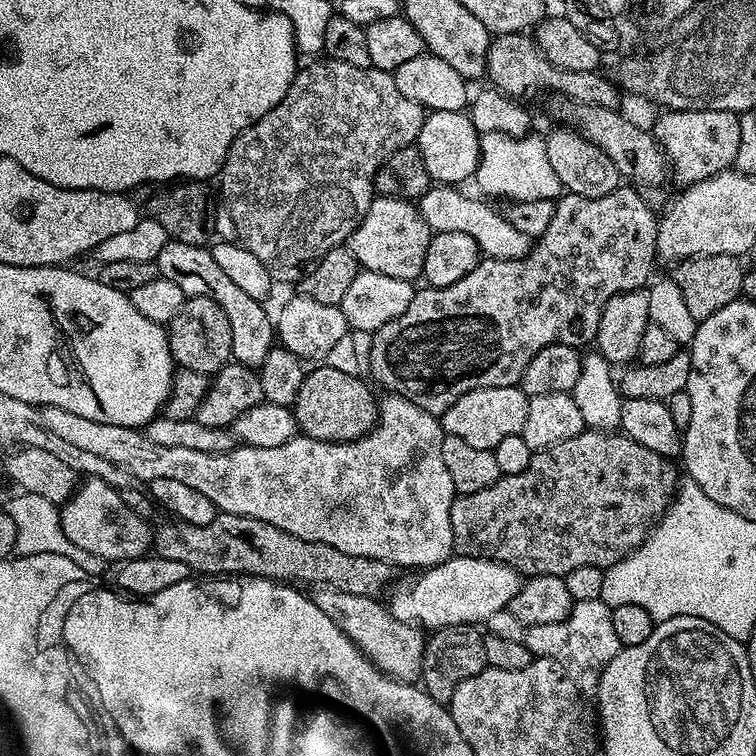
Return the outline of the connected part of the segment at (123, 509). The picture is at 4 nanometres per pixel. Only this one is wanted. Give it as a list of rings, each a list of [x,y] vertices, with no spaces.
[[[85,479],[77,487],[72,497],[60,508],[60,521],[62,530],[66,530],[66,538],[70,538],[74,546],[82,546],[82,550],[105,562],[133,560],[145,555],[152,546],[153,529],[149,521],[134,514],[134,510],[122,502],[117,489],[97,479]]]

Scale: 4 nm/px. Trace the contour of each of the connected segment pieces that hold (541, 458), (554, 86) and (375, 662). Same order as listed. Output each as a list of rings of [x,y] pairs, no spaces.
[[[585,430],[574,438],[566,438],[566,442],[558,442],[554,446],[543,448],[540,452],[533,452],[529,465],[520,474],[501,475],[500,480],[494,482],[494,486],[486,486],[486,490],[477,490],[474,494],[465,496],[457,495],[455,502],[450,506],[450,530],[454,530],[455,555],[479,560],[496,560],[499,564],[508,564],[515,568],[525,577],[565,576],[570,574],[570,570],[578,570],[578,566],[594,566],[606,570],[639,548],[667,512],[678,487],[678,475],[676,476],[676,468],[672,464],[675,463],[669,457],[654,454],[654,450],[646,450],[646,446],[638,446],[638,442],[619,431]]]
[[[515,32],[495,37],[488,46],[488,70],[486,73],[491,87],[519,102],[527,101],[527,96],[536,96],[539,92],[568,96],[590,106],[619,109],[622,92],[615,83],[600,76],[599,71],[591,72],[560,69],[545,58],[542,50],[531,35]]]
[[[317,587],[312,600],[352,642],[364,652],[366,659],[385,676],[401,680],[403,684],[416,684],[420,680],[424,658],[425,629],[394,618],[379,599],[358,594],[346,594],[336,588]]]

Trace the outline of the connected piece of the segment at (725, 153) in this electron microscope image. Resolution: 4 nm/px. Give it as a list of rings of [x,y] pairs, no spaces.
[[[690,110],[689,112],[661,111],[656,120],[654,135],[664,155],[668,157],[671,175],[680,186],[697,184],[707,176],[717,176],[733,167],[738,153],[740,117],[726,110]]]

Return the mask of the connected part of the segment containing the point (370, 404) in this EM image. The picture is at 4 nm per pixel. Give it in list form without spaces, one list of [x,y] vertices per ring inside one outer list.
[[[327,366],[316,368],[313,370],[313,372],[311,369],[311,371],[309,371],[304,377],[304,381],[302,382],[302,390],[298,390],[298,398],[290,405],[292,412],[296,415],[297,429],[299,429],[303,435],[314,438],[315,440],[325,440],[326,442],[334,442],[335,444],[338,442],[350,442],[351,440],[357,440],[358,438],[367,436],[368,433],[371,432],[376,426],[376,417],[378,415],[378,396],[375,396],[375,394],[372,393],[371,390],[368,389],[367,386],[360,380],[362,379],[359,375],[342,373],[341,370]]]

